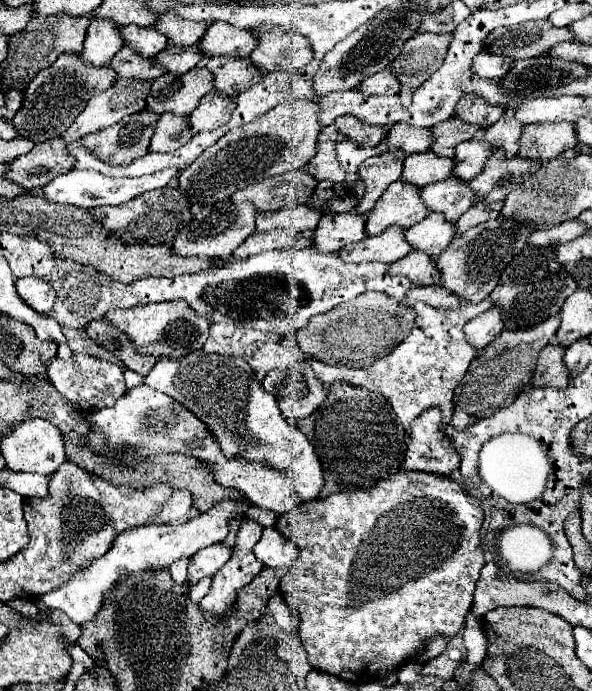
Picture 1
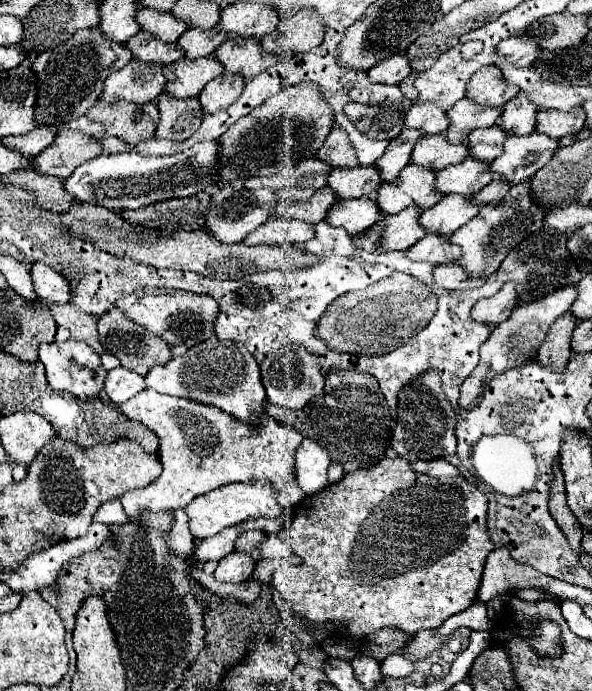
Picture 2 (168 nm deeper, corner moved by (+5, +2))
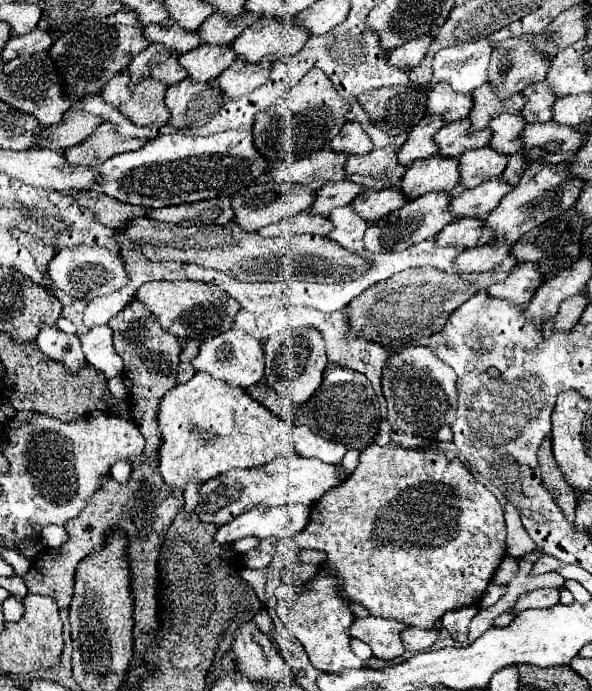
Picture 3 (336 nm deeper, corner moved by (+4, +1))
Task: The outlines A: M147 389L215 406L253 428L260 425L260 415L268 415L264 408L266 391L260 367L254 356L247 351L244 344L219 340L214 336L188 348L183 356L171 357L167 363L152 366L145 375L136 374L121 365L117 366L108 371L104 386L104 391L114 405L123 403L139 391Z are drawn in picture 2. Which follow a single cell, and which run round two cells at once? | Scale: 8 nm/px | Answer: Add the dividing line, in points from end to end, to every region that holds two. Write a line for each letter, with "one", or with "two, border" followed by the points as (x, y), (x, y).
A: one

